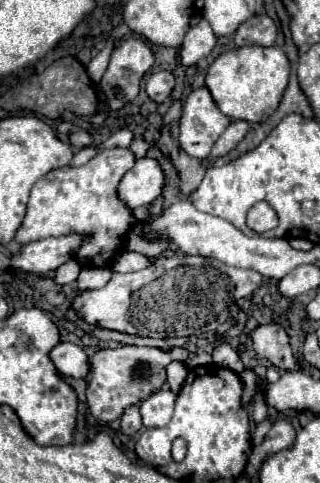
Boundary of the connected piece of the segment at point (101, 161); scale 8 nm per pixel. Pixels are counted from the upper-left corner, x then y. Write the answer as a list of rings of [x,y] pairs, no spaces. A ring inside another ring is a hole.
[[[106,148],[100,150],[88,164],[78,168],[58,168],[40,178],[28,200],[28,210],[22,226],[16,232],[16,242],[28,244],[50,236],[80,234],[82,244],[76,250],[76,262],[94,268],[110,268],[116,256],[126,248],[126,236],[136,222],[132,210],[116,198],[116,186],[120,178],[134,166],[136,156],[130,148]]]

